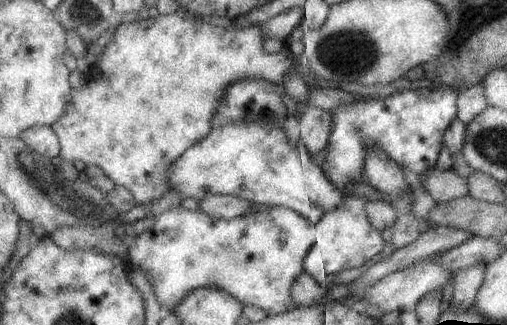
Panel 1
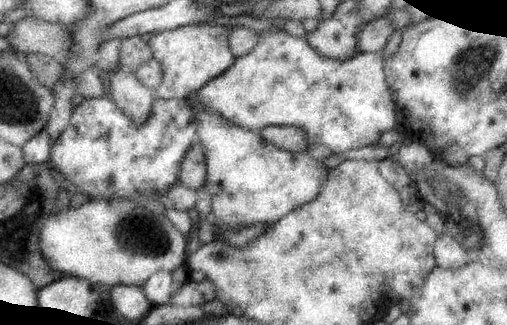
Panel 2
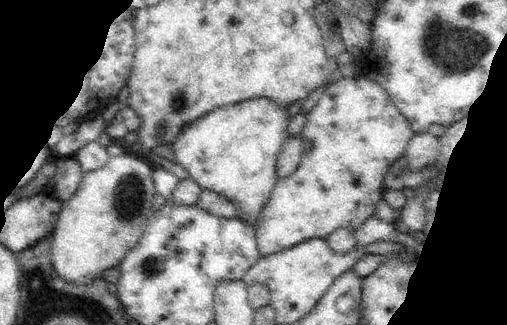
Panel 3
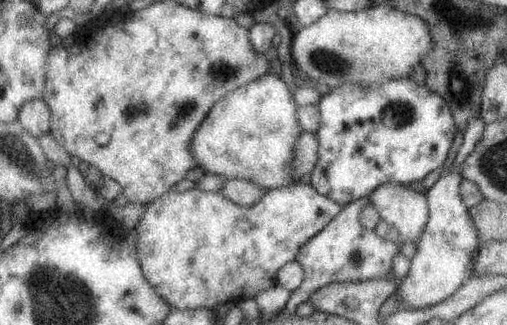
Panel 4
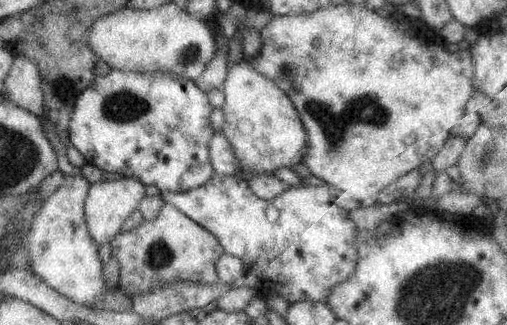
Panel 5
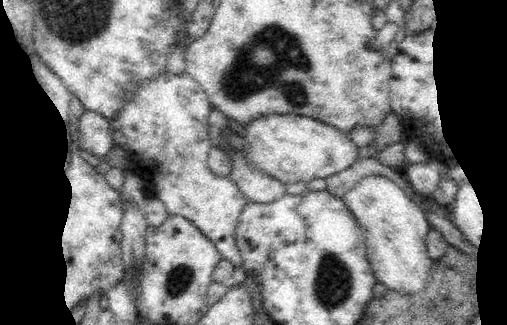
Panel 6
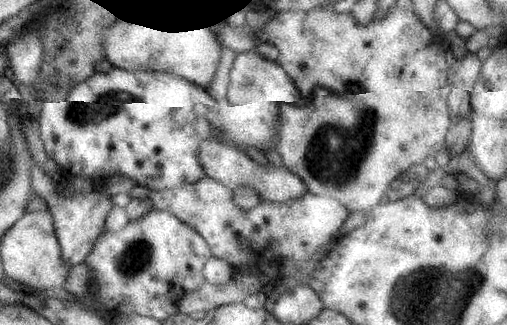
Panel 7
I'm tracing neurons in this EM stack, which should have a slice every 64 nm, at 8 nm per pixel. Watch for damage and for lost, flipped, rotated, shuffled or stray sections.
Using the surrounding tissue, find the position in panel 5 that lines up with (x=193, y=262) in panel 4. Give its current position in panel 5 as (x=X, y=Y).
(x=307, y=260)

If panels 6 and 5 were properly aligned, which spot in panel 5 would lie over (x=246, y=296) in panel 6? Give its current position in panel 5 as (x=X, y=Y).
(x=127, y=184)

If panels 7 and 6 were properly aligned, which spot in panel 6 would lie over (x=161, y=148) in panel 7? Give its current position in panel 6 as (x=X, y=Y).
(x=279, y=227)

